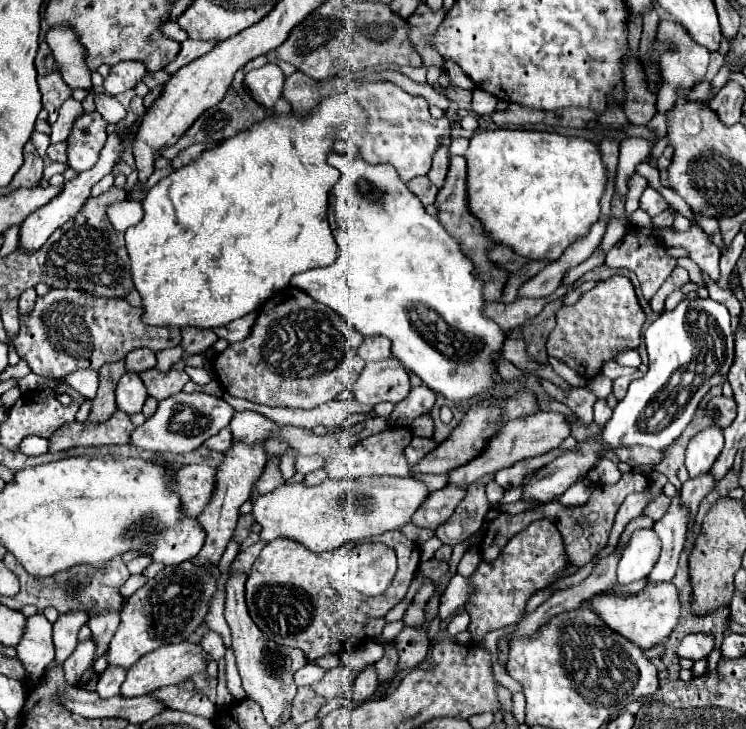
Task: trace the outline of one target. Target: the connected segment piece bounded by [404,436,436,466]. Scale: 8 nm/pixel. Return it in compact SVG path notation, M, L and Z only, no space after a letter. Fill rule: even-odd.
M414 436L412 442L408 444L408 448L404 450L406 458L408 458L408 464L414 466L416 462L420 462L430 450L436 448L436 442L432 438L420 438L420 436Z

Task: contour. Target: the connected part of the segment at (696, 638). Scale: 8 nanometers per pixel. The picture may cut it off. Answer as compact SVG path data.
M688 634L676 654L680 658L690 658L690 660L700 660L700 658L706 658L714 648L714 636L712 634Z

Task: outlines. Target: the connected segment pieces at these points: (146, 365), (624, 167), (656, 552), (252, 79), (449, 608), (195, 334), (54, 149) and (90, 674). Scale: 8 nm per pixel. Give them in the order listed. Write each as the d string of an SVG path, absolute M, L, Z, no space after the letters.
M134 350L126 356L126 372L140 374L144 370L150 370L154 366L156 354L150 354L150 350Z
M626 138L620 144L620 162L618 162L618 176L616 176L616 192L626 196L628 192L628 178L636 172L636 166L644 162L654 148L654 142L642 138Z
M636 530L618 564L618 584L630 584L650 574L660 556L660 540L654 530Z
M264 64L262 68L246 72L244 86L258 104L262 104L264 108L272 108L282 96L284 74L276 64Z
M460 574L452 576L448 588L444 590L444 594L442 594L442 598L440 598L438 620L446 620L448 616L452 616L452 614L456 614L458 610L462 610L464 604L466 604L466 600L470 598L470 592L472 592L470 588L472 588L472 586L470 586L468 578L464 578L464 576L460 576Z
M182 330L182 348L188 356L210 350L216 340L218 340L218 336L214 332L202 334L200 330Z
M66 142L50 144L50 146L48 146L48 156L50 156L54 162L66 162Z
M91 667L83 674L79 682L79 686L86 691L95 691L97 682L98 682L98 675Z

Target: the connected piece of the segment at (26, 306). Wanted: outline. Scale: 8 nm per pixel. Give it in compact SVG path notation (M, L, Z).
M28 288L20 294L20 314L26 314L26 310L30 310L30 306L34 306L36 300L36 290Z

